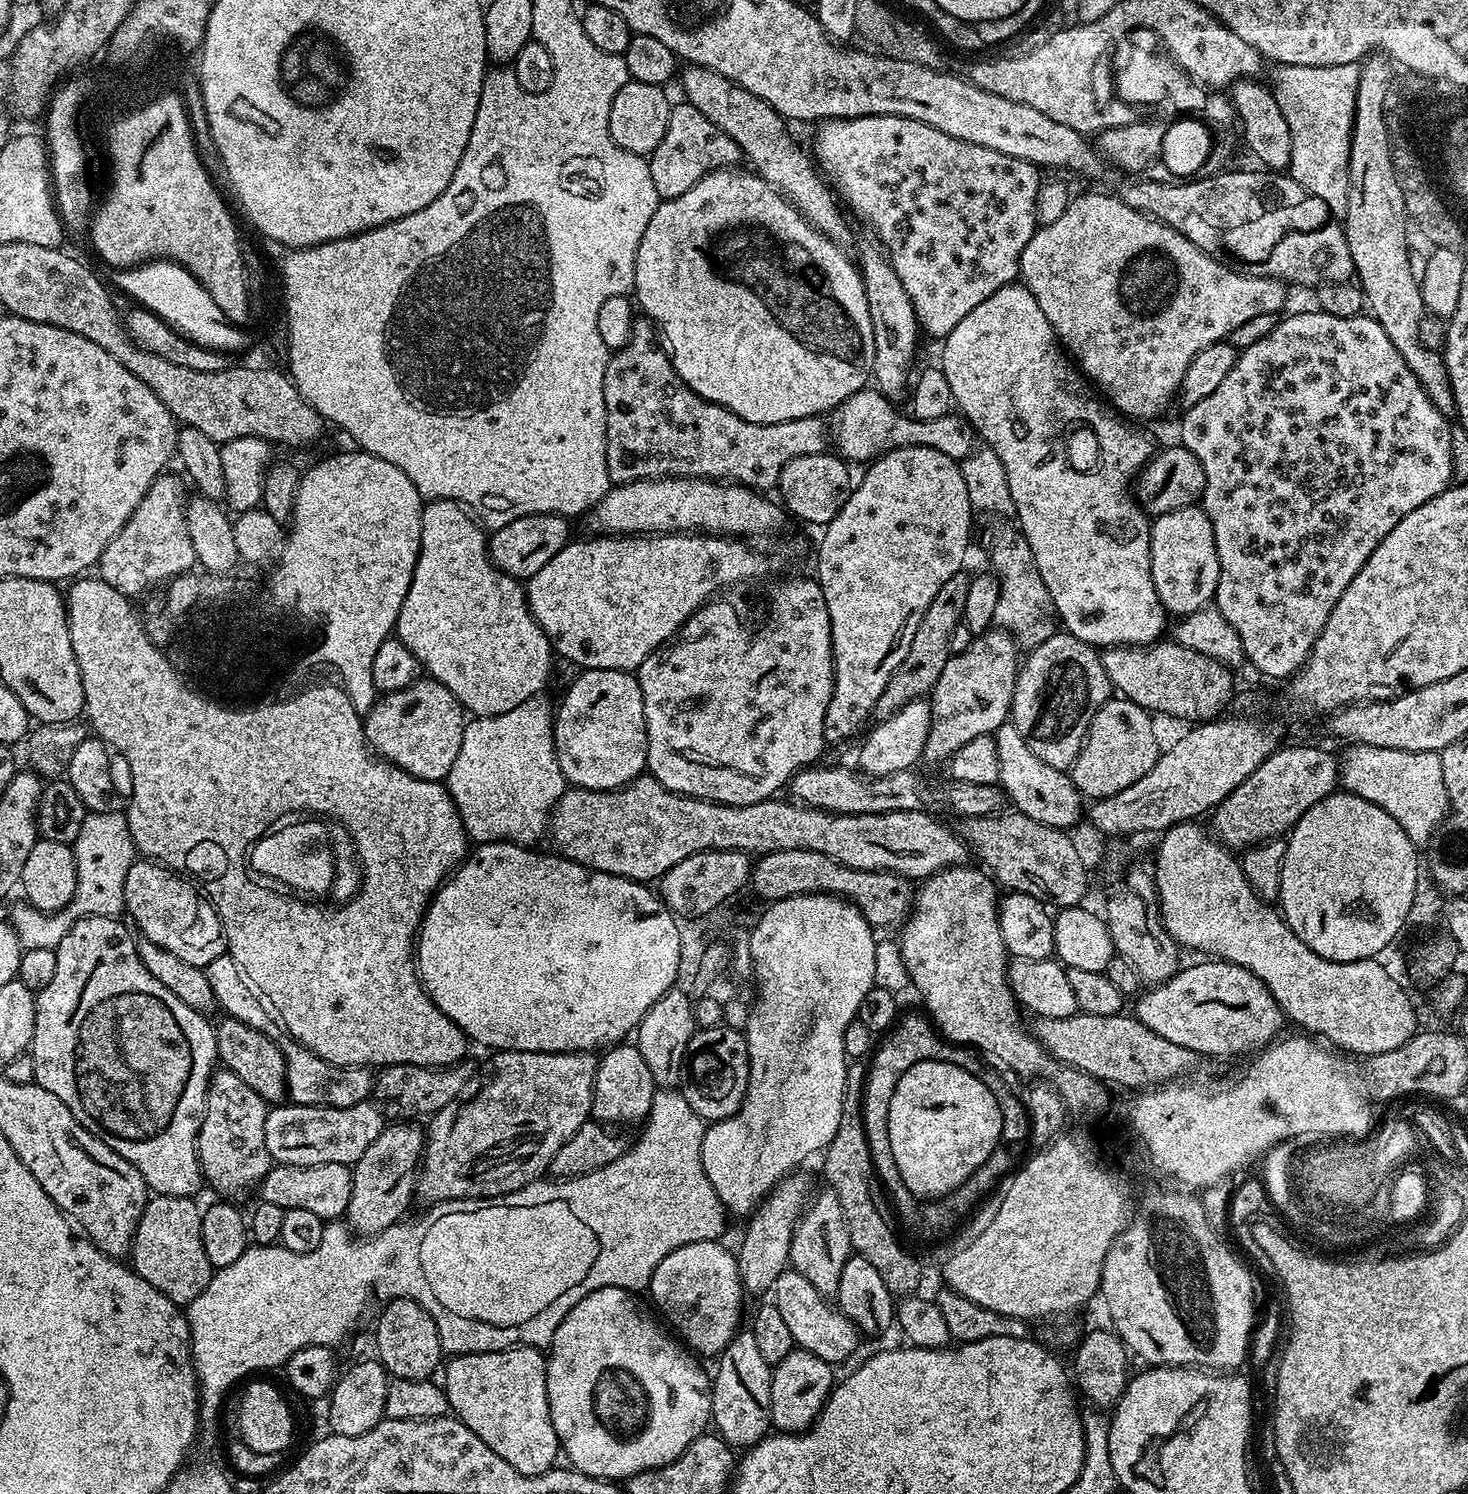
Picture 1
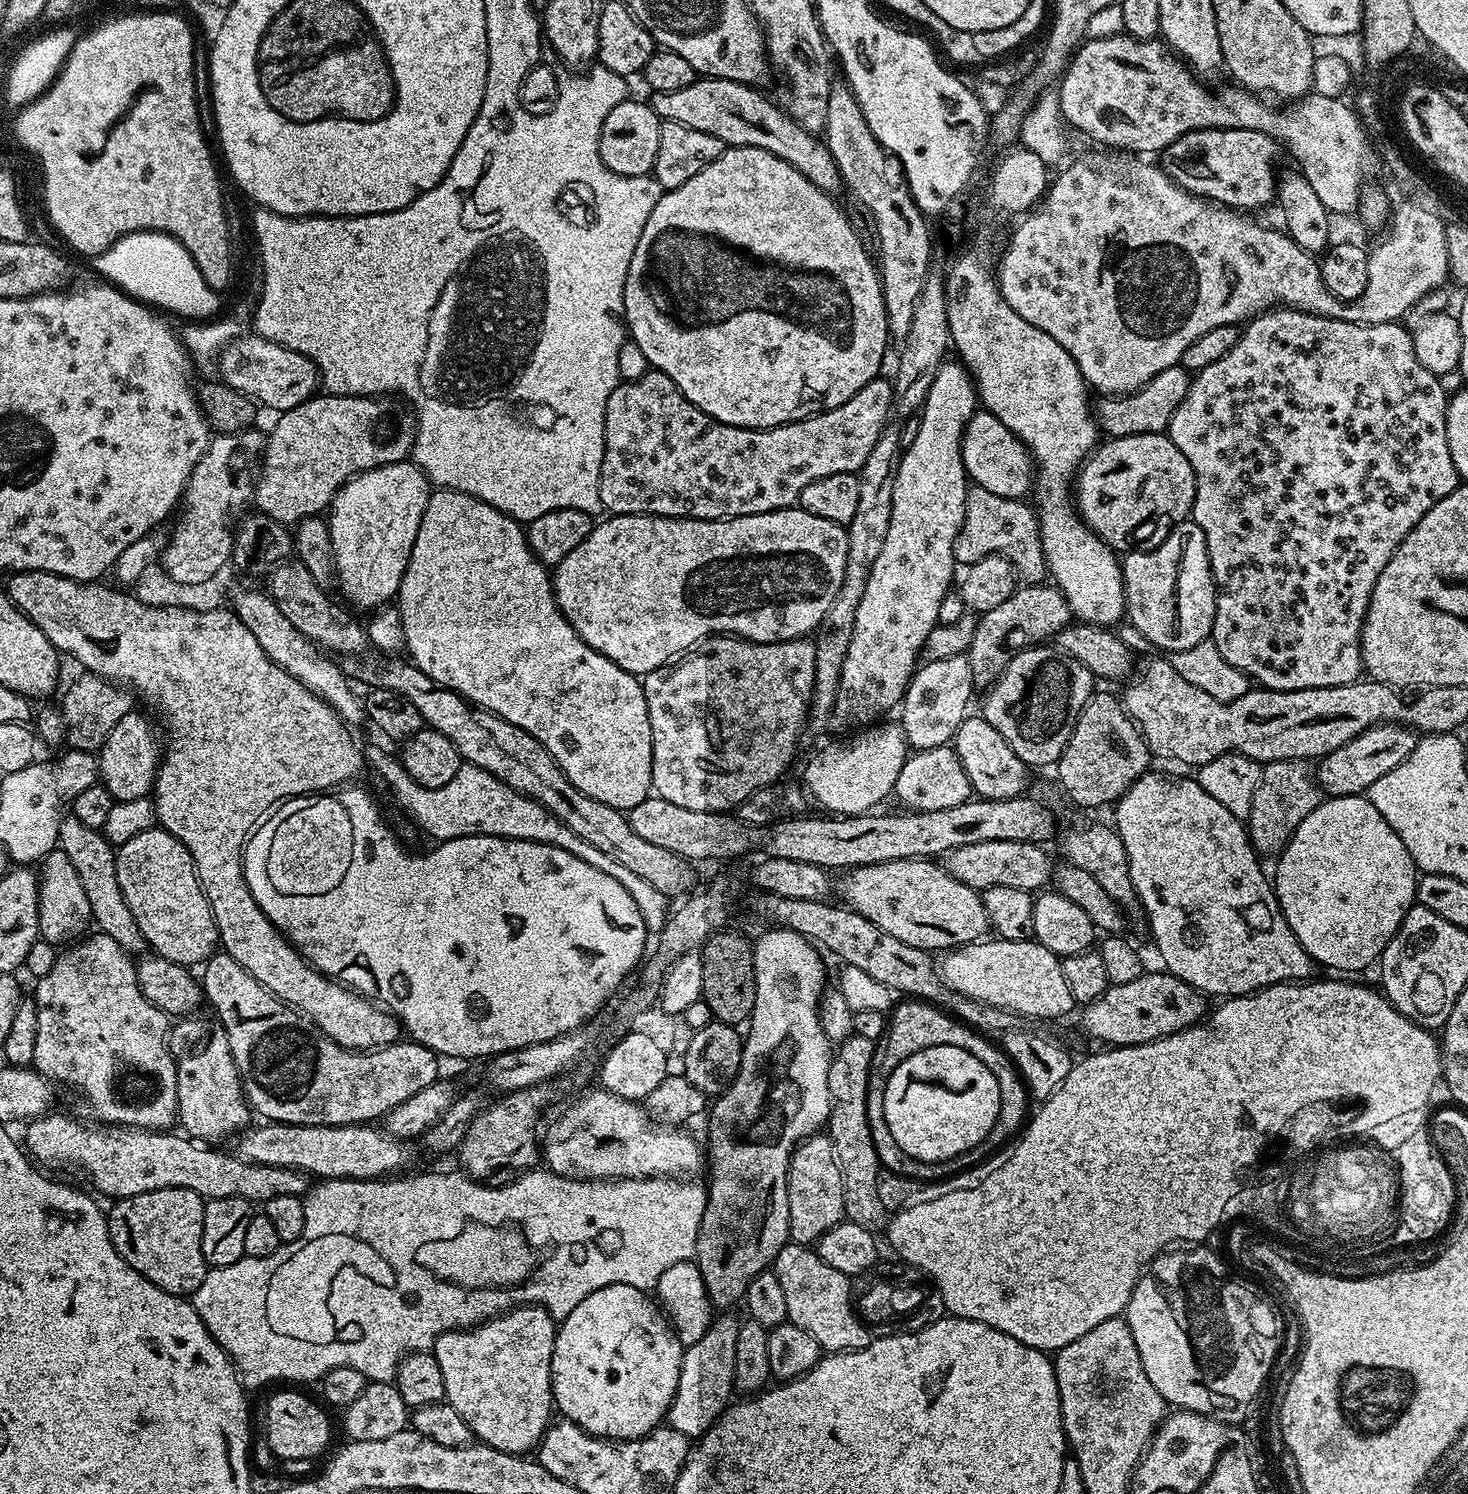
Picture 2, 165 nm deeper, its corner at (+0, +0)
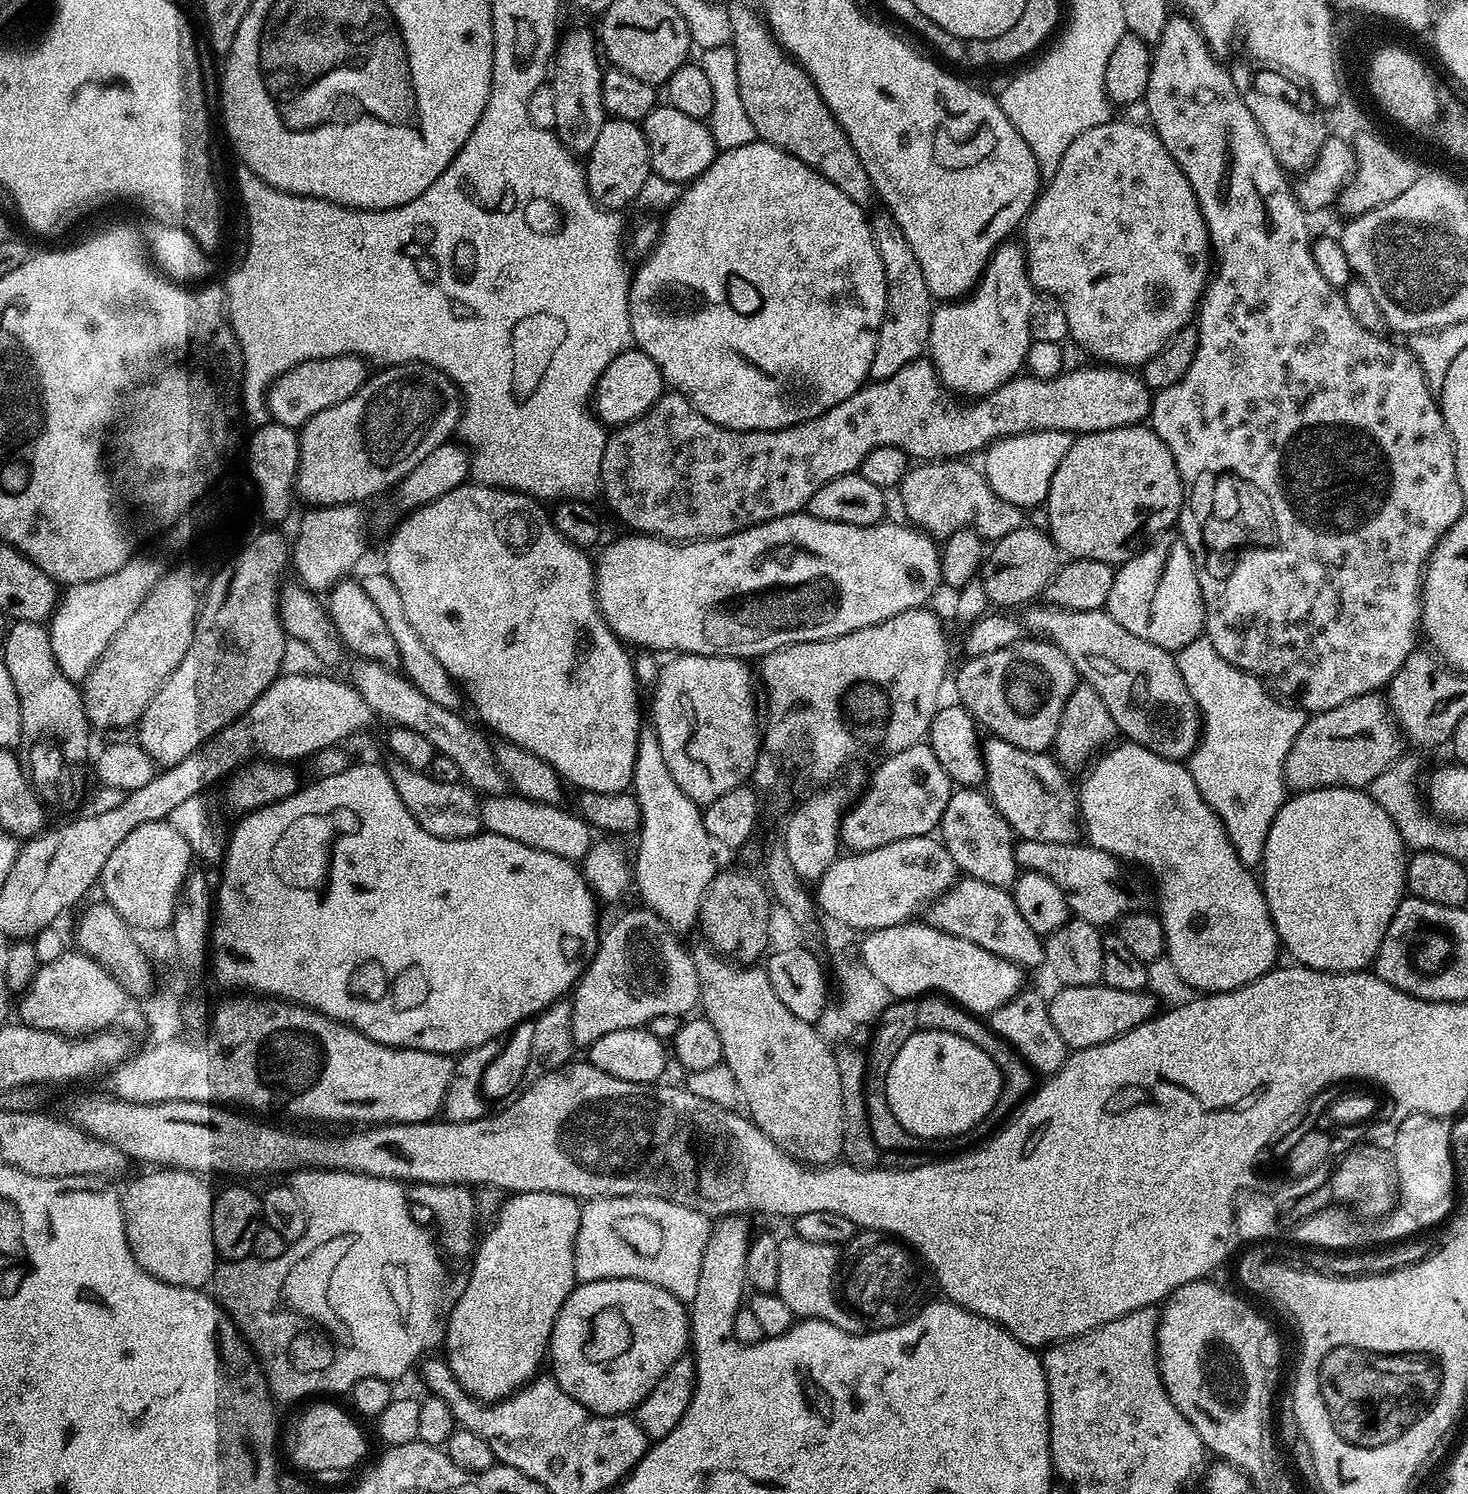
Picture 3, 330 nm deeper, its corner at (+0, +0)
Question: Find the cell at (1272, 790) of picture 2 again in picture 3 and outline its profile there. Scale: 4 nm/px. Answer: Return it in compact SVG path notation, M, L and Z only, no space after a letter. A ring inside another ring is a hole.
M1371 692L1365 696L1354 698L1350 702L1342 702L1342 706L1334 706L1325 712L1318 712L1309 715L1306 723L1302 726L1302 730L1298 730L1298 738L1294 738L1294 746L1290 746L1290 754L1286 754L1286 762L1284 763L1284 782L1285 785L1293 793L1308 792L1311 788L1359 788L1367 789L1370 782L1374 782L1374 778L1378 778L1378 774L1382 774L1382 770L1386 770L1390 765L1395 764L1401 759L1400 744L1402 745L1402 733L1392 718L1392 713L1388 707L1388 701L1383 695Z

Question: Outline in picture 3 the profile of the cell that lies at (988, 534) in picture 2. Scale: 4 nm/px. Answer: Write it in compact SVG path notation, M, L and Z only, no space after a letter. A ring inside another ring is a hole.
M957 458L939 462L920 462L909 467L906 478L902 478L898 489L900 504L904 507L905 514L909 516L907 519L915 527L927 532L933 538L946 538L950 534L954 534L954 530L963 526L973 528L978 535L984 537L985 541L988 542L1000 540L1006 534L1025 527L1025 513L1018 506L998 498L998 494L994 494L994 490L990 488L990 482L984 476L983 471L977 465L975 468L974 465L968 463L972 462L964 458Z

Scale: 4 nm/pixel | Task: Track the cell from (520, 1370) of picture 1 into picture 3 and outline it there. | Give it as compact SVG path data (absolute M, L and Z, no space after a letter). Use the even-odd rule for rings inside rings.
M518 1192L507 1197L508 1200L500 1208L500 1213L496 1216L496 1221L492 1224L492 1229L488 1233L479 1237L474 1248L474 1255L471 1257L472 1269L468 1272L468 1281L464 1284L464 1289L460 1292L460 1297L456 1300L456 1305L452 1308L452 1313L448 1316L448 1329L444 1332L444 1352L443 1359L448 1361L452 1376L464 1387L471 1396L485 1402L493 1400L504 1400L507 1396L529 1384L536 1379L541 1371L540 1363L545 1363L546 1353L550 1348L554 1322L578 1281L576 1279L576 1235L580 1229L581 1201L574 1196L566 1194L554 1194L553 1192Z

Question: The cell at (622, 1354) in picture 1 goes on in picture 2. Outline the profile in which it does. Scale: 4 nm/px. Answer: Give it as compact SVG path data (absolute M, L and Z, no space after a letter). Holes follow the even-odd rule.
M611 1284L602 1290L594 1290L590 1298L582 1298L582 1302L578 1302L574 1310L570 1310L568 1317L559 1321L556 1329L554 1354L552 1355L552 1399L555 1411L563 1419L573 1420L579 1428L586 1430L592 1436L602 1436L606 1440L639 1440L646 1433L661 1427L662 1421L667 1417L670 1402L678 1390L678 1374L682 1366L684 1349L685 1345L681 1344L677 1338L676 1332L668 1322L668 1317L664 1315L657 1301L645 1289Z

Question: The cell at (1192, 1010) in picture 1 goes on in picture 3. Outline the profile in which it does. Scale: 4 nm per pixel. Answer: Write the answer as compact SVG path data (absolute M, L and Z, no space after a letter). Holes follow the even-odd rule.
M1103 982L1069 988L1060 986L1057 989L1057 992L1048 1000L1050 1022L1054 1022L1054 1030L1062 1034L1062 1042L1066 1042L1072 1050L1110 1042L1122 1033L1129 1032L1139 1024L1151 1020L1158 1012L1156 1000L1148 990L1143 992L1114 990L1107 988Z

